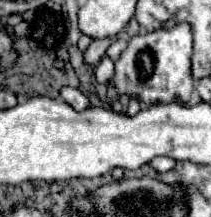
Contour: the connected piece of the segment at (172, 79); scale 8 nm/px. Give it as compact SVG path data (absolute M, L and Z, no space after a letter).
M177 23L171 29L161 27L159 31L143 31L131 37L127 47L115 61L115 75L109 81L107 99L129 95L145 105L187 103L193 91L191 47L193 35L189 23Z

